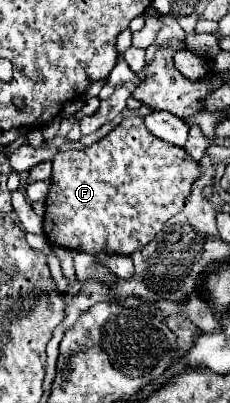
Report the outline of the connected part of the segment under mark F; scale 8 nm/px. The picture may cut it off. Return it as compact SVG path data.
M126 117L92 147L56 153L46 197L44 235L50 245L74 245L74 251L86 251L92 255L100 251L108 255L132 255L142 249L142 245L150 243L170 217L182 211L182 205L192 193L192 185L202 175L200 167L200 161L194 161L182 147L154 137L140 117Z

